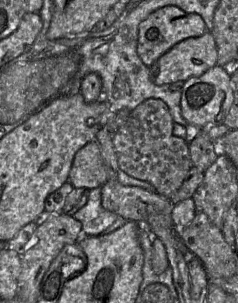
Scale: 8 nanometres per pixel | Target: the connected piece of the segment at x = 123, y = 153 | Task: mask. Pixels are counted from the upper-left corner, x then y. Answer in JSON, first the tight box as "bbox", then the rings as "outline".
{"bbox":[113,98,193,199],"outline":[[[150,98],[131,111],[126,122],[113,134],[119,168],[133,178],[150,183],[156,193],[168,199],[177,192],[193,166],[188,143],[174,135],[173,125],[167,104]]]}

